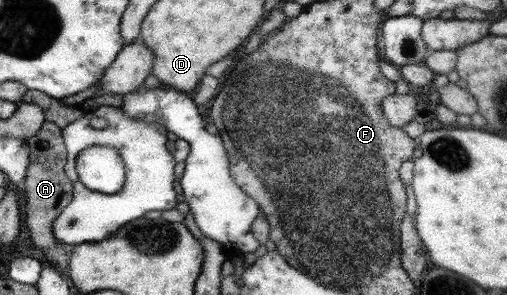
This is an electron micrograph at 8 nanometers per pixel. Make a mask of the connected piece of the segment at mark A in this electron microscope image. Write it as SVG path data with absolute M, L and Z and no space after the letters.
M44 121L40 130L26 139L29 148L29 163L24 178L23 192L25 192L25 226L28 226L31 240L36 248L43 252L43 261L49 262L59 274L65 276L68 264L68 251L65 252L53 235L51 235L51 222L69 205L72 196L71 181L63 173L65 166L65 147L61 138L61 129L52 122Z

